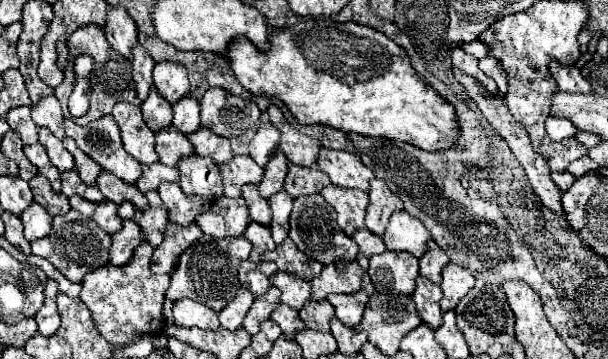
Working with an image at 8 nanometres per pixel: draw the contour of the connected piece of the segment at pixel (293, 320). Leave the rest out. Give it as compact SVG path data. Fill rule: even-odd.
M279 304L273 314L271 314L271 320L279 324L279 328L283 330L283 336L285 338L295 338L297 332L301 332L305 328L303 320L299 318L299 312L293 310L291 306L285 306L285 304Z

